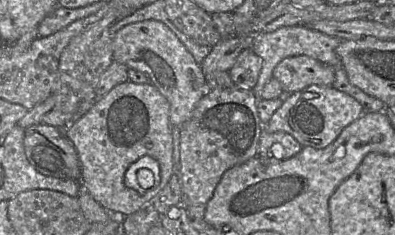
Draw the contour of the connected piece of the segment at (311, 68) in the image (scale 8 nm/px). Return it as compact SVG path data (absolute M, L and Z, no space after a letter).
M308 56L287 57L275 67L273 78L278 80L284 93L304 90L310 85L332 86L335 79L333 67Z

